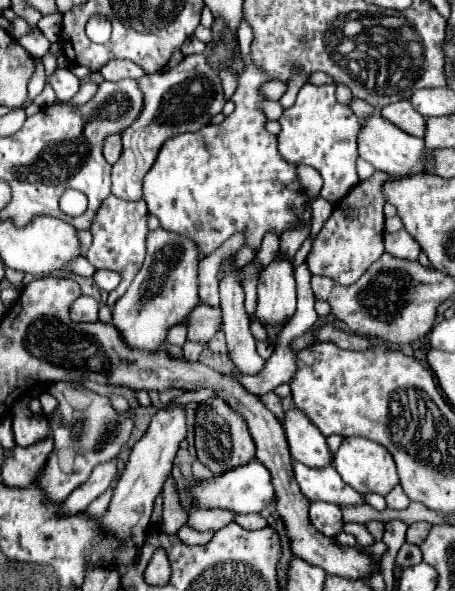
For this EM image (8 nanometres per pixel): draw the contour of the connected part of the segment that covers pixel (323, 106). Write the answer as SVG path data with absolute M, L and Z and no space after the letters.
M306 83L296 97L296 103L284 109L282 117L278 119L282 131L276 135L278 151L288 163L296 165L310 165L314 167L322 179L324 187L320 197L330 201L332 205L346 197L346 193L358 183L356 175L356 147L358 147L358 133L362 129L360 119L352 113L350 107L344 107L336 101L336 85L322 85L314 87Z

